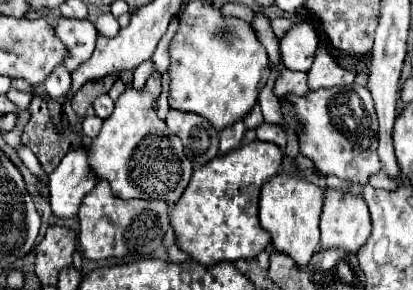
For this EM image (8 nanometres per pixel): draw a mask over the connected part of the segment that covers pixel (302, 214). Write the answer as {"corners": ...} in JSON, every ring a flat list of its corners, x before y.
{"corners":[[280,171,276,177,270,177,260,191,260,203,258,203,260,225,272,235,276,251,290,255,302,267,320,249,318,221,322,211,322,197,324,191,318,185,300,179,288,171]]}

